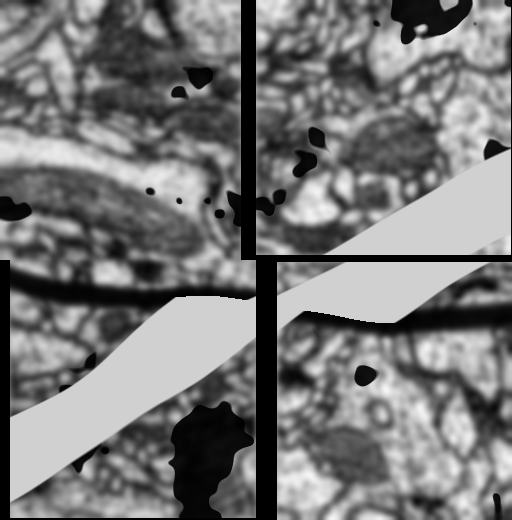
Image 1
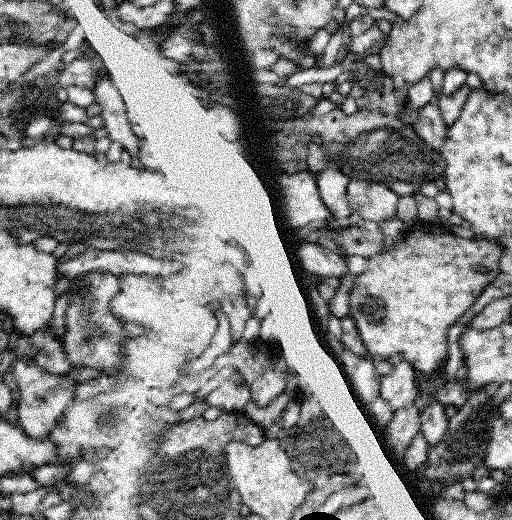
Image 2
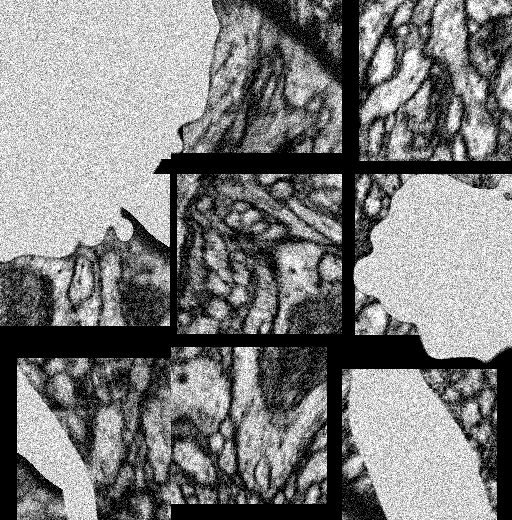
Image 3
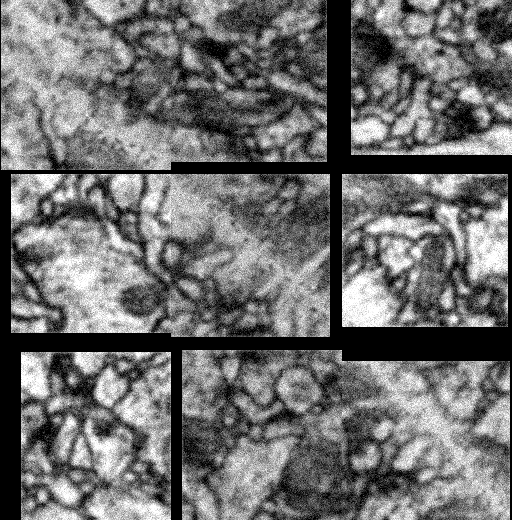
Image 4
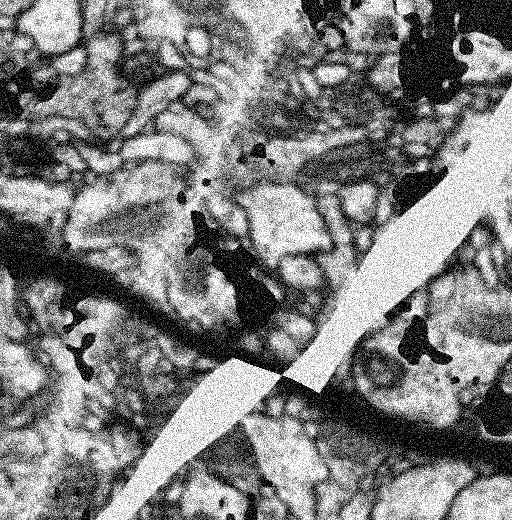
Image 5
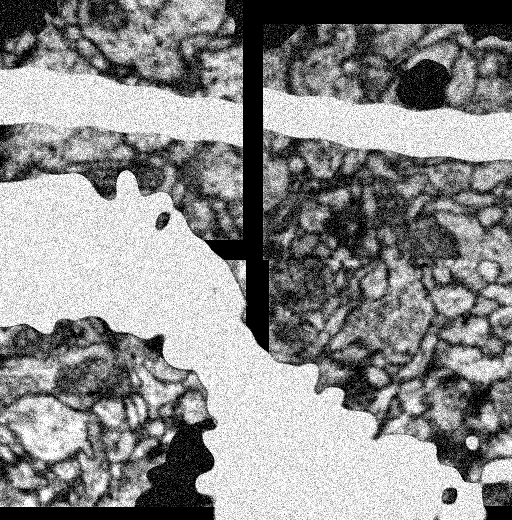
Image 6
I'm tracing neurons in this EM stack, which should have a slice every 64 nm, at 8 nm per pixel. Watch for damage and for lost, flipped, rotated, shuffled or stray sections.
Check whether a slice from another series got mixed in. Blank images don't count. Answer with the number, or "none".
3

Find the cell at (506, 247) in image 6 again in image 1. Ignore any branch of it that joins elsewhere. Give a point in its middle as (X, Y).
(286, 475)

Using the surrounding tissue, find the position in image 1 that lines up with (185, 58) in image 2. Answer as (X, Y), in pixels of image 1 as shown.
(101, 80)

